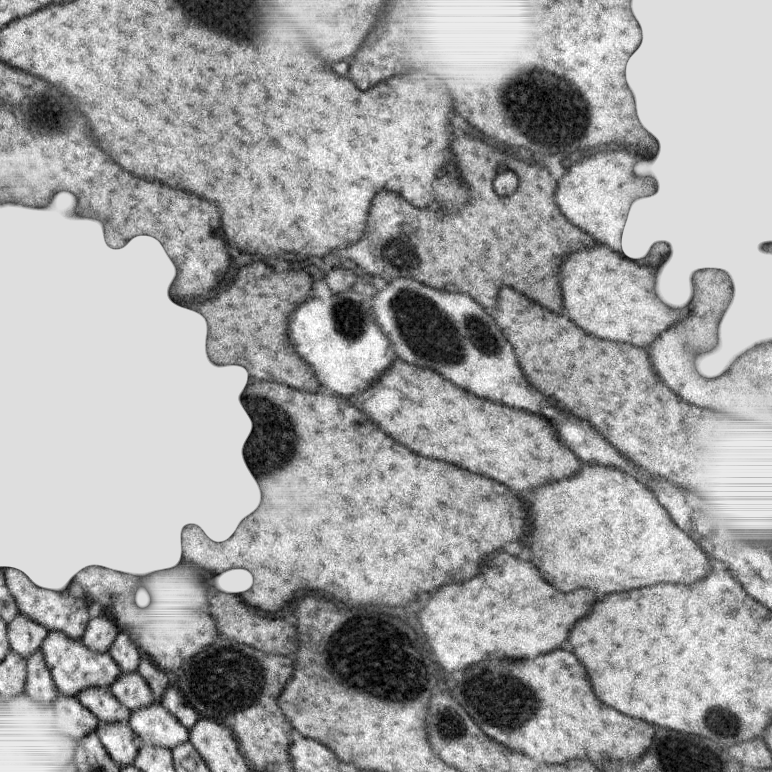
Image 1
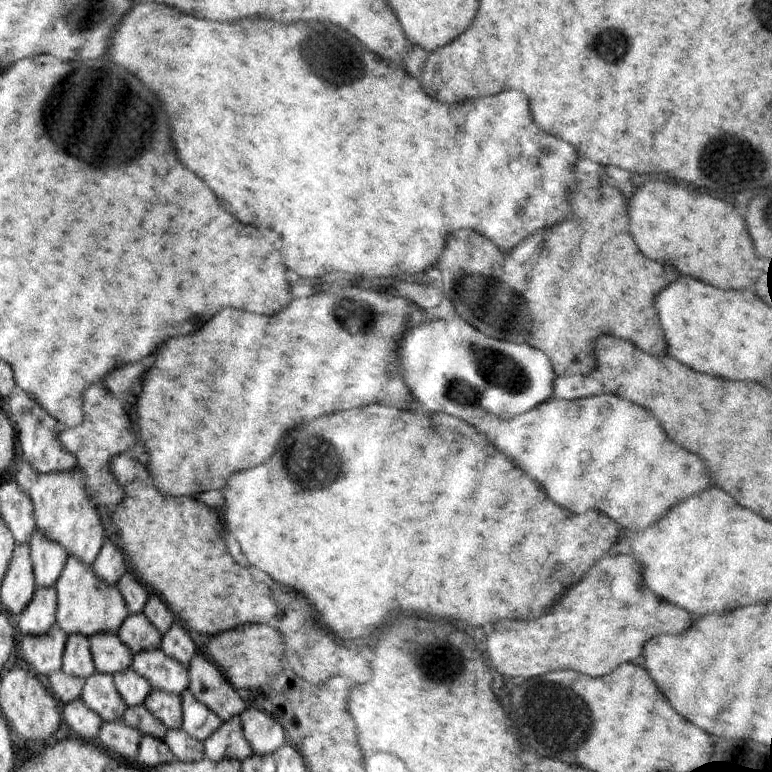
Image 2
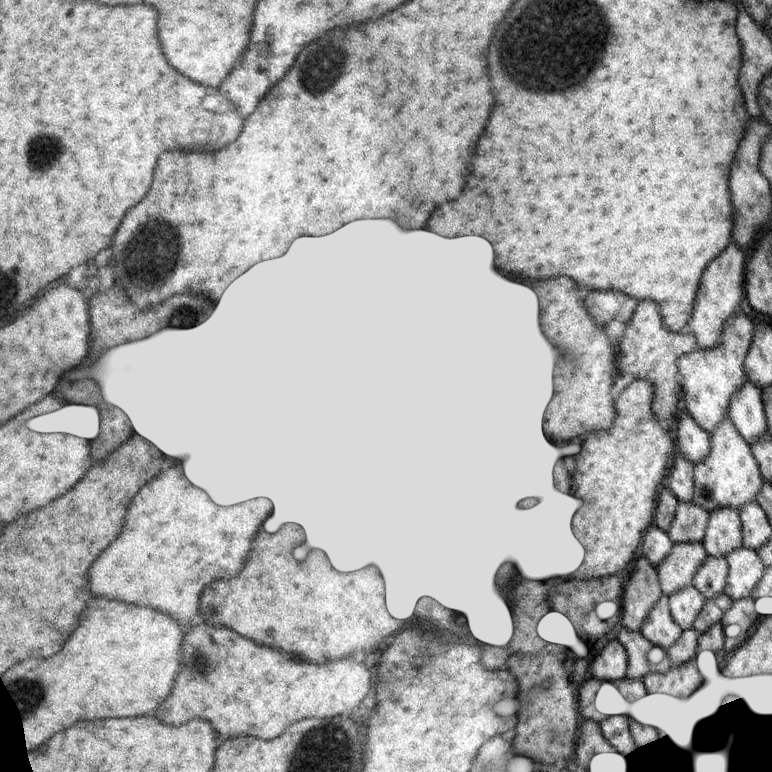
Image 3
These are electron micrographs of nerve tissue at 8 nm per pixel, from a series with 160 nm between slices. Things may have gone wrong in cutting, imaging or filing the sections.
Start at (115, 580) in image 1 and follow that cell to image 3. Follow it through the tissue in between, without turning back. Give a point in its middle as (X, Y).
(617, 476)

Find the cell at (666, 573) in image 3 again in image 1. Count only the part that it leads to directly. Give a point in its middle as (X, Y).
(155, 726)

